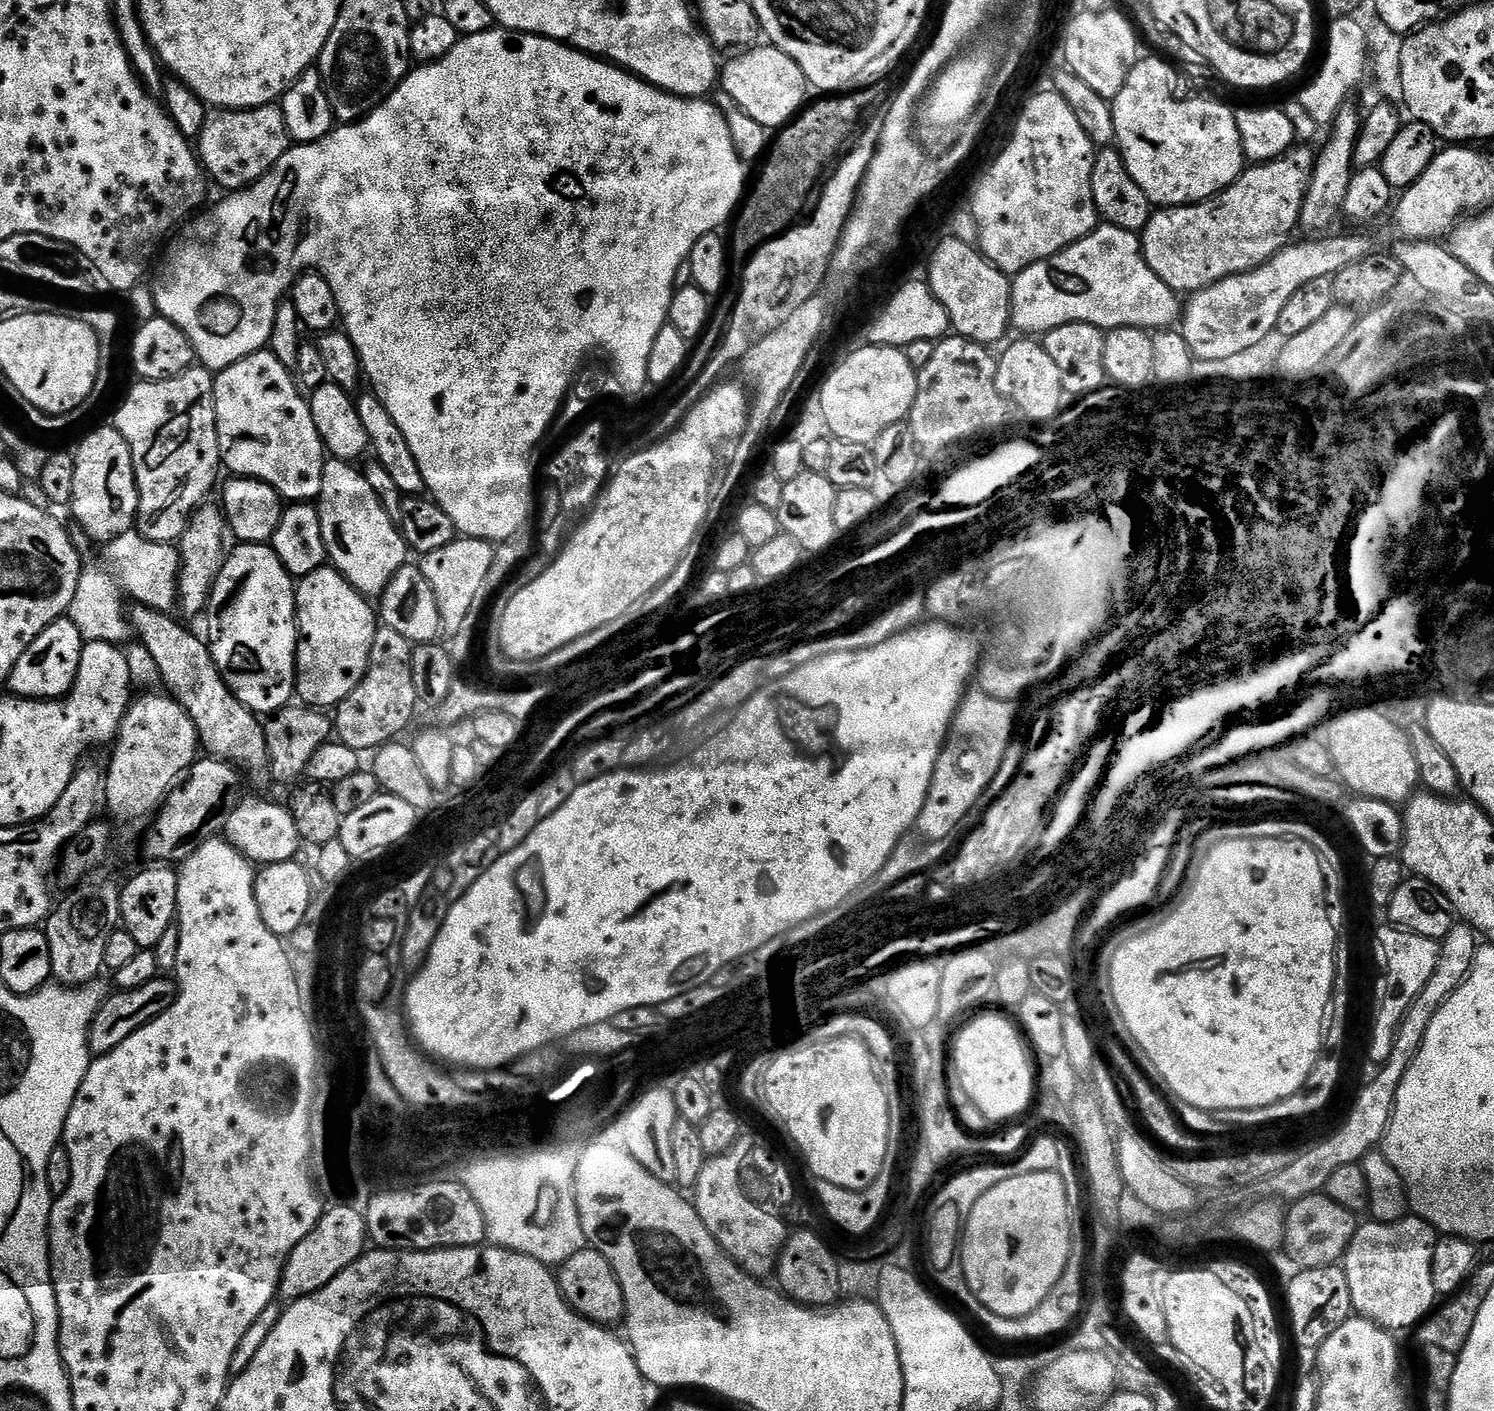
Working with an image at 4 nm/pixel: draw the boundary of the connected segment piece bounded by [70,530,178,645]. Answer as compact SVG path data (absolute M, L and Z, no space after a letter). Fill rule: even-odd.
M136 530L107 541L103 548L104 564L108 567L109 573L104 568L85 567L81 571L80 581L72 599L70 618L74 622L74 626L78 626L78 630L85 641L101 640L107 644L119 645L121 643L120 639L124 636L124 628L126 632L126 620L122 615L122 608L120 612L119 602L112 597L112 580L122 591L129 592L135 603L144 604L148 608L171 609L171 604L175 605L178 600L178 552L172 544L159 544L153 540L147 540Z

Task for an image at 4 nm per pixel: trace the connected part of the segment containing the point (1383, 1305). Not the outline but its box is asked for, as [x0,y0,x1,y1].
[1342,1218,1438,1330]

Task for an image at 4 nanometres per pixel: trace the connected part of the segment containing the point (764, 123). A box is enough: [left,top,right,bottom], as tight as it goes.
[722,46,810,130]

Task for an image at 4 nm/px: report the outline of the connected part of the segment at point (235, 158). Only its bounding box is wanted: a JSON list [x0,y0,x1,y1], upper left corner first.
[198,104,290,190]

